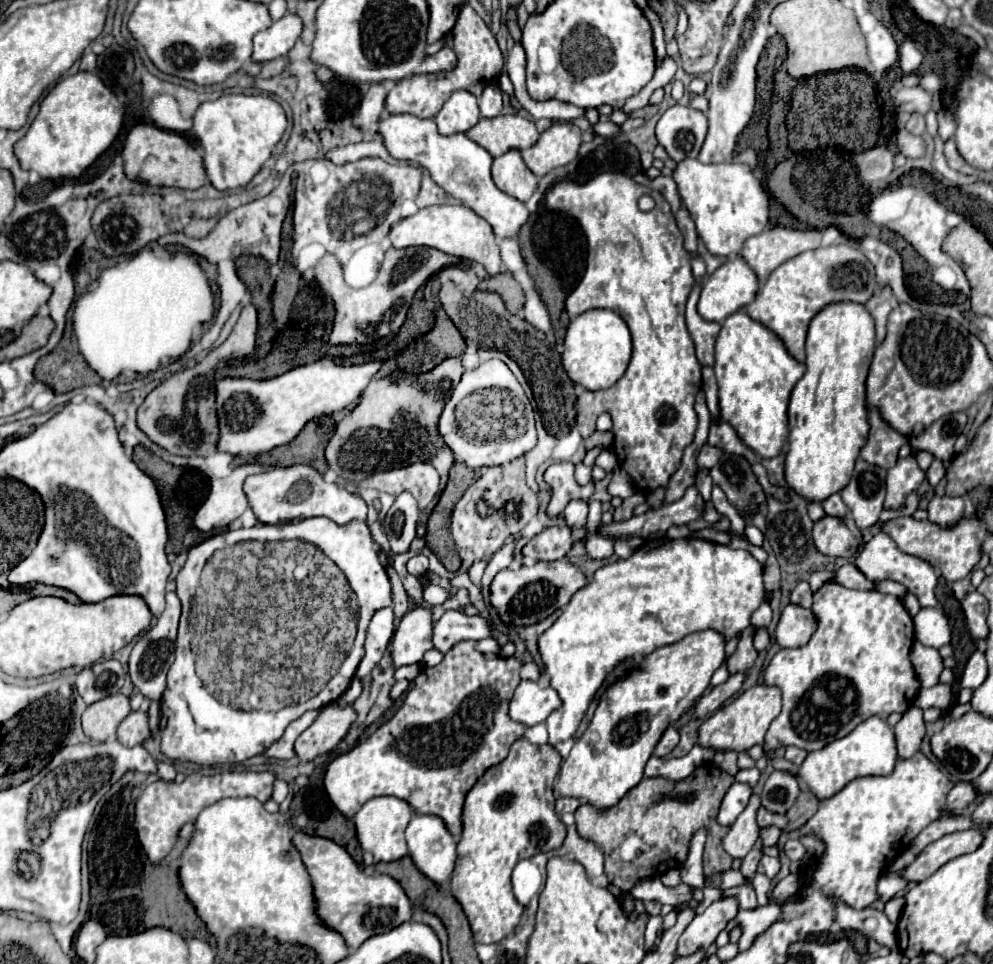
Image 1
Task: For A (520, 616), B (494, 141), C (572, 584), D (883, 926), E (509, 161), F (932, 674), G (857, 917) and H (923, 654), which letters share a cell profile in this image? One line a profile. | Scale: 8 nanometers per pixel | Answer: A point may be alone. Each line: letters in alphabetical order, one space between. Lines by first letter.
A C
B
D G
E
F H

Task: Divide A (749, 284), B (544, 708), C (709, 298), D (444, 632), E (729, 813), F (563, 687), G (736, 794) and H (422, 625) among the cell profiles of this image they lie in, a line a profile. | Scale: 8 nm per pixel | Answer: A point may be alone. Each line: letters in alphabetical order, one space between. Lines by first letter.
A C
B
D
E G
F
H

